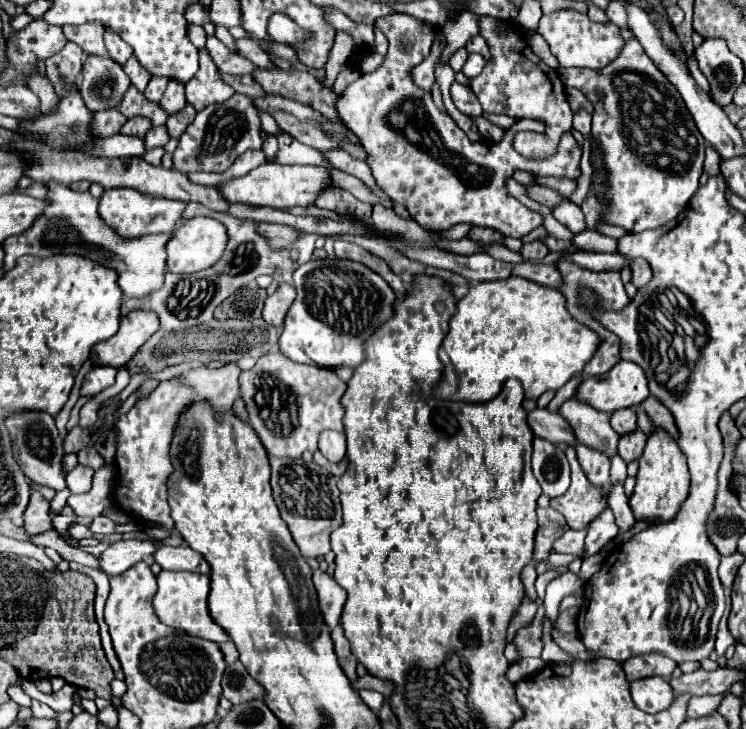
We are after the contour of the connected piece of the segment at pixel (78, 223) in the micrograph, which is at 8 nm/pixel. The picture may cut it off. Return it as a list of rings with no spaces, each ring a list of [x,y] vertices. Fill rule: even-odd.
[[[49,182],[49,202],[51,206],[43,212],[43,216],[23,234],[9,236],[3,242],[5,250],[5,270],[13,268],[23,254],[45,256],[43,252],[51,254],[79,254],[87,256],[103,266],[115,268],[119,274],[119,286],[125,296],[129,298],[143,298],[151,292],[159,290],[165,280],[165,246],[171,234],[155,234],[155,236],[139,236],[139,240],[123,240],[115,236],[103,218],[97,212],[99,200],[93,198],[89,192],[73,192],[67,186],[51,184]]]

